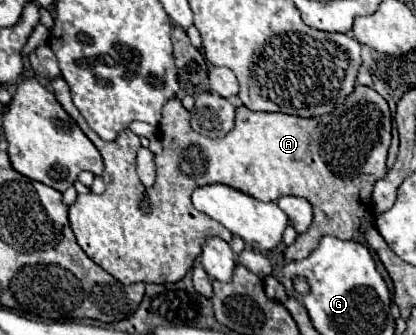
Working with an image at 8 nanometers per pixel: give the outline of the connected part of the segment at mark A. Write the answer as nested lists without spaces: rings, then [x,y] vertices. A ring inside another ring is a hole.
[[[54,78],[52,88],[62,108],[78,122],[104,158],[102,180],[106,192],[100,196],[90,192],[80,194],[68,208],[70,228],[88,258],[122,284],[178,282],[192,268],[208,236],[222,236],[230,242],[232,234],[222,224],[200,214],[190,204],[190,192],[202,184],[228,184],[262,202],[278,200],[286,194],[306,198],[312,204],[313,221],[308,232],[294,242],[298,260],[302,260],[318,246],[322,236],[350,240],[366,214],[366,206],[370,210],[372,184],[386,176],[386,156],[392,136],[390,110],[376,90],[362,84],[334,112],[324,116],[324,132],[322,118],[254,112],[240,106],[232,132],[224,138],[204,138],[190,128],[190,112],[178,98],[172,98],[162,108],[166,112],[164,150],[154,156],[158,172],[156,184],[150,190],[142,186],[136,174],[136,136],[124,130],[116,142],[104,142],[76,110],[66,80]],[[328,118],[338,118],[338,122],[328,122]],[[326,146],[328,154],[324,158]],[[144,194],[150,200],[148,214],[140,210]]]

